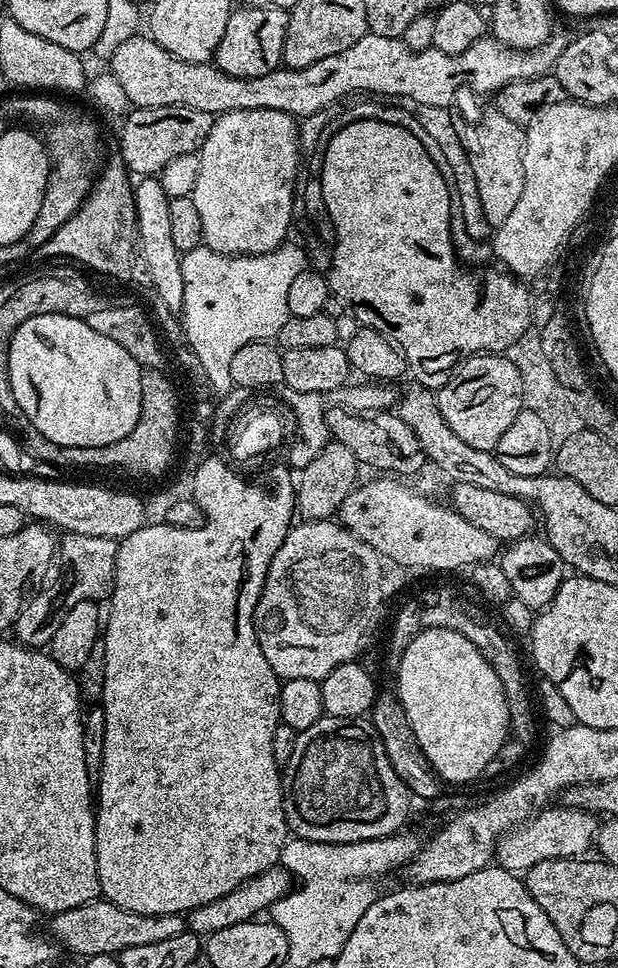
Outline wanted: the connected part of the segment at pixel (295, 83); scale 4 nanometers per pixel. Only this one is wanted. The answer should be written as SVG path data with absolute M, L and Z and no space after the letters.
M368 32L352 46L342 50L341 53L332 54L322 58L305 68L289 68L281 66L270 74L262 74L258 78L238 78L231 76L216 67L215 63L199 64L186 62L182 58L174 58L158 42L154 42L147 34L137 34L122 42L110 57L110 75L118 78L118 86L126 90L126 98L132 108L153 108L154 106L182 106L190 110L202 110L219 114L233 112L234 110L282 110L297 118L305 118L326 110L334 102L344 96L357 94L371 94L377 98L400 98L396 96L409 96L413 105L421 104L424 108L448 108L456 100L456 91L463 84L472 80L472 88L476 92L489 92L495 94L502 90L502 86L510 86L510 82L522 82L530 78L538 78L553 71L558 54L568 45L569 37L554 34L550 39L532 52L518 52L514 48L507 48L498 42L495 36L486 34L470 50L462 50L462 54L442 54L437 48L423 48L414 51L406 46L403 39L395 36L379 36Z

